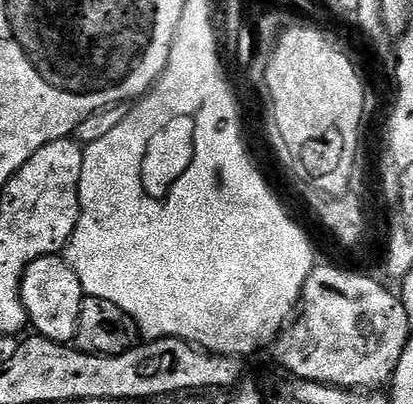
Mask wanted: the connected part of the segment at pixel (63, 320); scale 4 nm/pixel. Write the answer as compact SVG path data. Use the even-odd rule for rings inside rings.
M46 255L33 261L25 269L19 292L27 310L30 326L32 328L35 326L36 336L54 343L70 344L74 340L85 296L81 281L77 281L77 273L73 273L66 258L59 255Z

